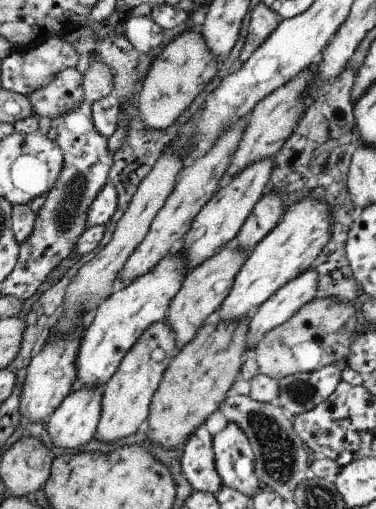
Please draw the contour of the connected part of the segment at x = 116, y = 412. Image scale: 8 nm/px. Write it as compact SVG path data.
M165 316L161 321L153 321L139 335L137 341L133 343L133 347L119 361L119 365L117 365L113 375L109 377L109 381L103 385L101 413L93 436L94 439L101 441L101 443L115 443L115 441L137 431L137 427L148 416L152 395L161 381L168 361L175 355L176 351L173 329L169 329Z

